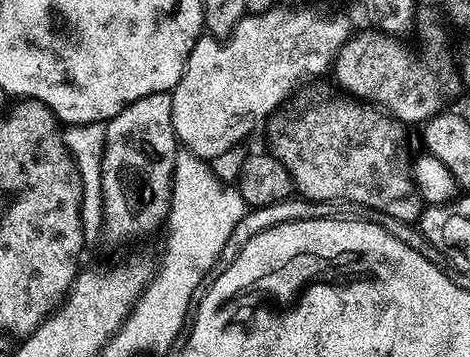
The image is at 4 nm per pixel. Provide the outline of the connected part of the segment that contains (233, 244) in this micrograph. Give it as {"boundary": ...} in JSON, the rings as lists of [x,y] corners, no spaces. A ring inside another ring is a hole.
{"boundary":[[[291,199],[280,203],[272,203],[268,207],[247,208],[244,219],[240,219],[240,223],[236,223],[235,229],[232,230],[232,236],[228,238],[228,243],[224,243],[224,251],[220,255],[218,265],[222,267],[230,265],[232,259],[236,259],[236,255],[240,255],[244,243],[248,243],[248,239],[252,239],[252,235],[260,235],[260,231],[268,231],[268,227],[276,227],[280,223],[288,223],[289,221],[301,222],[304,219],[336,219],[337,217],[345,221],[371,221],[376,223],[376,227],[384,227],[384,231],[388,235],[396,235],[396,239],[400,239],[400,243],[405,243],[407,247],[412,247],[412,251],[426,249],[424,235],[411,222],[392,219],[392,215],[372,211],[372,207],[364,207],[360,203],[352,203],[351,201]]]}

